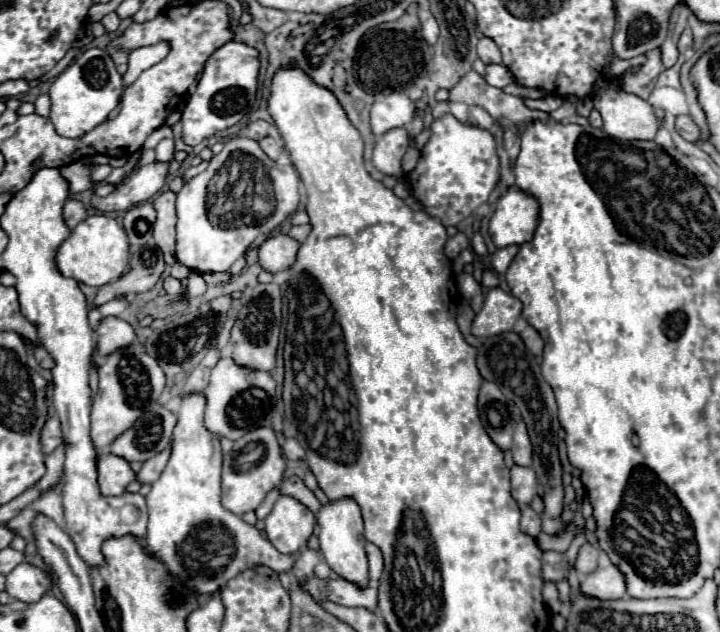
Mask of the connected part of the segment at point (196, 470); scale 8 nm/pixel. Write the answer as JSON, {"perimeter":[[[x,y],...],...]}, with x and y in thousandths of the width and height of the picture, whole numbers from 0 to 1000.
{"perimeter":[[[281,620],[253,627],[233,734],[203,785],[203,867],[233,896],[244,918],[264,924],[278,940],[297,940],[317,918],[328,915],[333,902],[344,902],[344,896],[372,896],[383,905],[397,905],[406,899],[408,880],[389,877],[356,832],[342,829],[306,797],[308,709],[306,693],[283,674],[283,642],[286,630]]]}

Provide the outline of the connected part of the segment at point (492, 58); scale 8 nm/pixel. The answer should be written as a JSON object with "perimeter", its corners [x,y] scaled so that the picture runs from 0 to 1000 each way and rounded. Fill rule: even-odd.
{"perimeter":[[[667,60],[664,66],[664,89],[667,95],[678,104],[678,101],[697,101],[697,89],[692,73],[681,63],[681,60]]]}

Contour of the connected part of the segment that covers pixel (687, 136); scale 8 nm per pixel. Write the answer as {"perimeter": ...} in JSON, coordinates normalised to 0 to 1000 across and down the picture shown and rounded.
{"perimeter":[[[942,184],[939,187],[939,206],[956,225],[969,225],[972,222],[972,203],[964,196],[964,190],[958,184]]]}

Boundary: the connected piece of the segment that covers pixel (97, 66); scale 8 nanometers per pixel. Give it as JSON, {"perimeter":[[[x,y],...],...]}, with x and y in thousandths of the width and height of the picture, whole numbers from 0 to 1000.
{"perimeter":[[[125,76],[114,82],[69,136],[69,190],[78,209],[89,218],[111,218],[139,199],[150,180],[164,168],[172,142],[172,127],[161,114],[158,98],[147,85],[147,79]]]}

